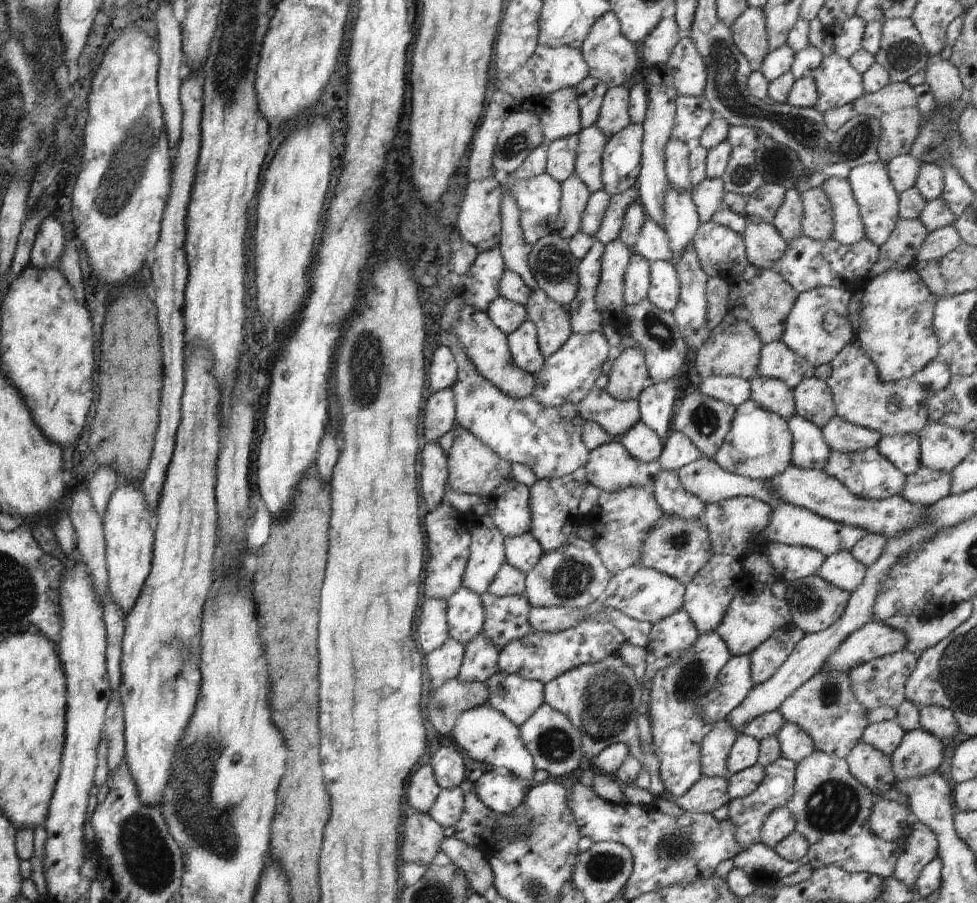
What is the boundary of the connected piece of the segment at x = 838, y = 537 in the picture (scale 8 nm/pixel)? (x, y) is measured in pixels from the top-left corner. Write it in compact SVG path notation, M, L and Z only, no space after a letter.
M782 503L773 509L770 524L765 528L763 537L765 543L781 542L808 547L821 552L826 558L837 552L851 551L855 544L868 533L867 530L824 518L811 510Z

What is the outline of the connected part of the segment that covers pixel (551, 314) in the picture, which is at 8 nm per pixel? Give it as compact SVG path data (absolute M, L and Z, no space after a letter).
M534 289L525 309L527 319L536 325L539 347L545 358L562 348L573 333L567 306L550 299L542 289Z

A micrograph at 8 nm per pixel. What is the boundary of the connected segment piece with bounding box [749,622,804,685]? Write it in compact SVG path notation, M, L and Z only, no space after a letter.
M790 622L785 627L773 632L773 635L758 645L750 655L751 679L754 685L768 680L784 664L798 641L802 631Z

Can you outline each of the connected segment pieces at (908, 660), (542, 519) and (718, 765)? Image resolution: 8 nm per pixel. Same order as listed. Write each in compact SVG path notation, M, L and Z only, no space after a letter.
M900 650L894 654L881 656L865 662L855 669L847 672L851 680L851 690L857 697L858 704L866 712L875 708L892 707L896 709L907 700L905 697L905 684L916 668L919 657L911 652Z
M580 467L566 476L538 479L535 483L529 484L529 505L532 515L530 533L540 543L543 554L558 550L572 537L569 533L569 524L580 516L579 502L588 485L585 467Z
M718 721L710 726L703 738L700 749L700 764L703 775L726 779L729 774L727 760L737 736L740 735L726 721Z

